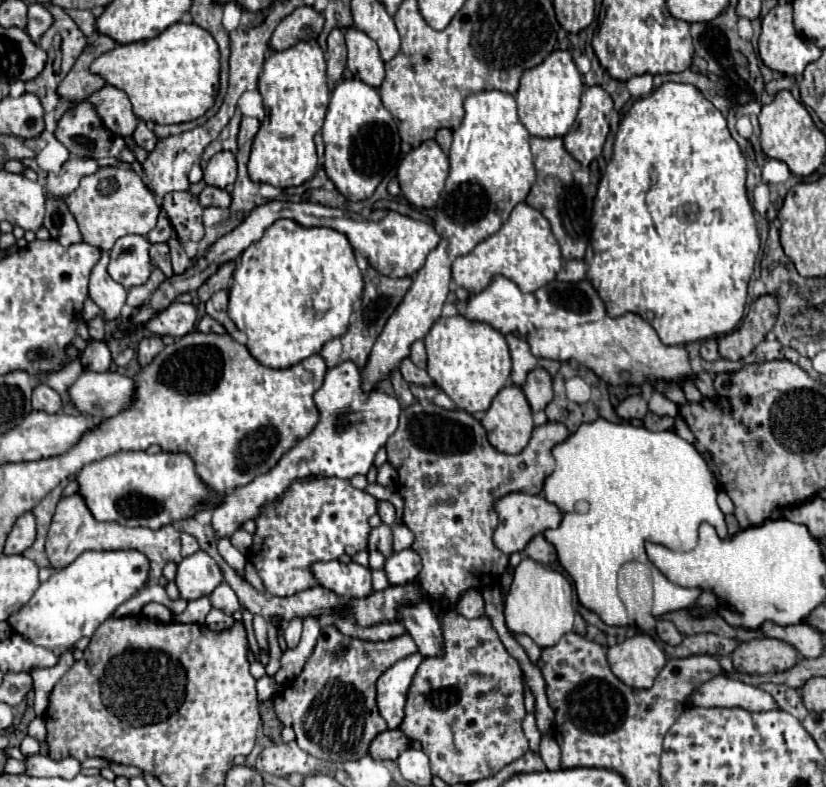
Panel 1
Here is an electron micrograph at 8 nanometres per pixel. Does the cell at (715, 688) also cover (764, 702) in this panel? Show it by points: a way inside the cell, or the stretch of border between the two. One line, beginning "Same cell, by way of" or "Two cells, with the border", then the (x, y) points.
Same cell, by way of (715, 695)

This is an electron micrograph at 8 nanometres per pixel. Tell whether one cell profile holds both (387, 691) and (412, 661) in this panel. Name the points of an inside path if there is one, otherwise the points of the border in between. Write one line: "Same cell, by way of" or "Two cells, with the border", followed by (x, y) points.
Same cell, by way of (398, 676)

